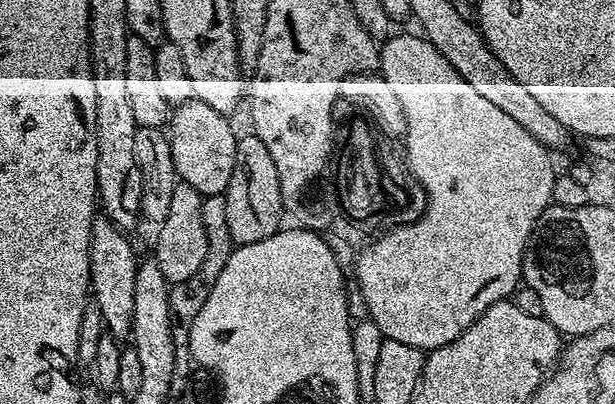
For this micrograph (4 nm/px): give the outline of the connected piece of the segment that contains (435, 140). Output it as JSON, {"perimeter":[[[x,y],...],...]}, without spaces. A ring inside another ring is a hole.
{"perimeter":[[[407,33],[391,34],[380,47],[380,74],[392,85],[392,90],[396,92],[396,98],[400,100],[400,105],[404,105],[404,117],[406,118],[406,142],[405,162],[412,172],[419,188],[426,192],[426,210],[421,212],[413,221],[393,228],[385,233],[379,234],[371,247],[366,247],[363,251],[359,250],[356,255],[356,272],[358,271],[358,291],[362,294],[362,303],[366,306],[365,314],[376,325],[380,325],[383,336],[392,341],[400,341],[404,345],[412,345],[424,353],[435,351],[437,347],[448,345],[460,337],[470,328],[488,309],[488,305],[496,305],[496,301],[510,299],[514,291],[523,282],[522,278],[522,258],[526,252],[526,246],[530,240],[532,229],[544,213],[544,209],[552,203],[552,185],[556,168],[552,160],[551,152],[547,151],[528,129],[523,129],[519,123],[508,113],[502,112],[496,105],[492,105],[448,61],[440,52],[432,46],[422,35],[409,35]]]}

